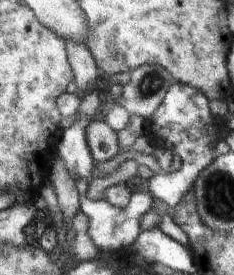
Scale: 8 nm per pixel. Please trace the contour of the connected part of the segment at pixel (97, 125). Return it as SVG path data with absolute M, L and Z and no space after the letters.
M90 121L85 137L87 137L87 147L92 158L99 163L113 159L123 149L117 142L119 135L105 121Z

